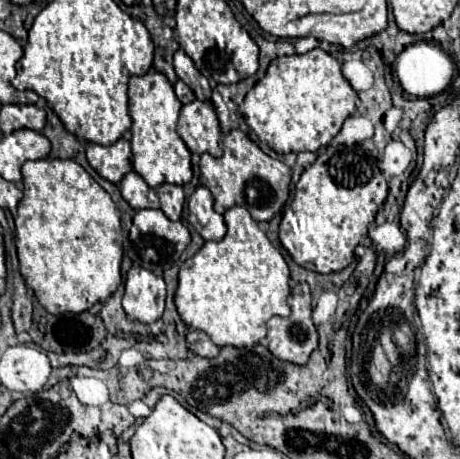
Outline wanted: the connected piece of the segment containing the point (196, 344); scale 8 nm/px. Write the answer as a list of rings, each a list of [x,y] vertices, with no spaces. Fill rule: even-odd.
[[[194,328],[188,330],[186,342],[188,342],[188,348],[190,348],[194,354],[204,356],[204,358],[216,358],[216,354],[220,352],[220,348],[208,338],[208,334],[204,334],[204,332],[200,332],[200,330],[194,330]]]

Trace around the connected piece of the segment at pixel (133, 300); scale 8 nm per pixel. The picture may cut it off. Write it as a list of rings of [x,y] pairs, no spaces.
[[[130,268],[124,284],[122,308],[132,320],[152,324],[164,312],[166,284],[164,278],[144,268]]]

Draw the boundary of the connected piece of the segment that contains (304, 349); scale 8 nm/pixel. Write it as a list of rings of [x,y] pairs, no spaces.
[[[298,282],[292,286],[292,294],[288,296],[288,306],[290,306],[290,316],[288,318],[270,318],[268,322],[268,342],[270,342],[270,352],[280,358],[280,360],[288,360],[294,364],[306,364],[312,350],[318,346],[318,334],[316,334],[316,326],[312,322],[312,296],[310,296],[310,288],[306,282]]]

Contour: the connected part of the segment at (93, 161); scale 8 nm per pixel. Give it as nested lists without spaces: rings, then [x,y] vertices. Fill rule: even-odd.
[[[126,138],[116,140],[110,146],[100,146],[100,144],[88,144],[86,148],[86,158],[90,166],[106,180],[118,184],[124,174],[132,170],[130,162],[130,142]]]

